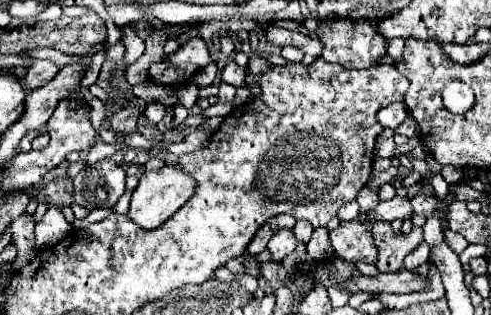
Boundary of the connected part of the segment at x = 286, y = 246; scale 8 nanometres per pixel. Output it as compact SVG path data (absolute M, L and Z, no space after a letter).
M279 229L269 241L269 251L273 255L273 261L281 261L289 253L293 253L295 245L297 245L297 239L295 239L293 231L291 229Z

